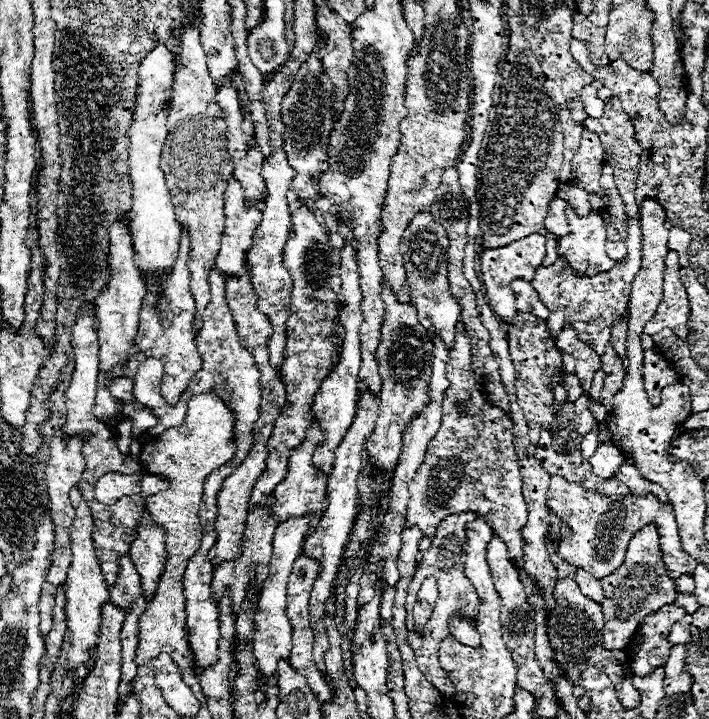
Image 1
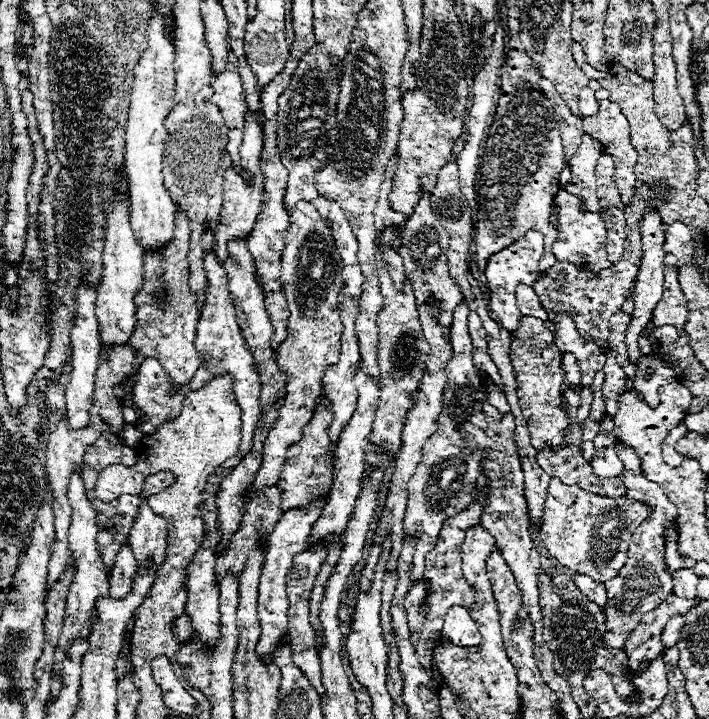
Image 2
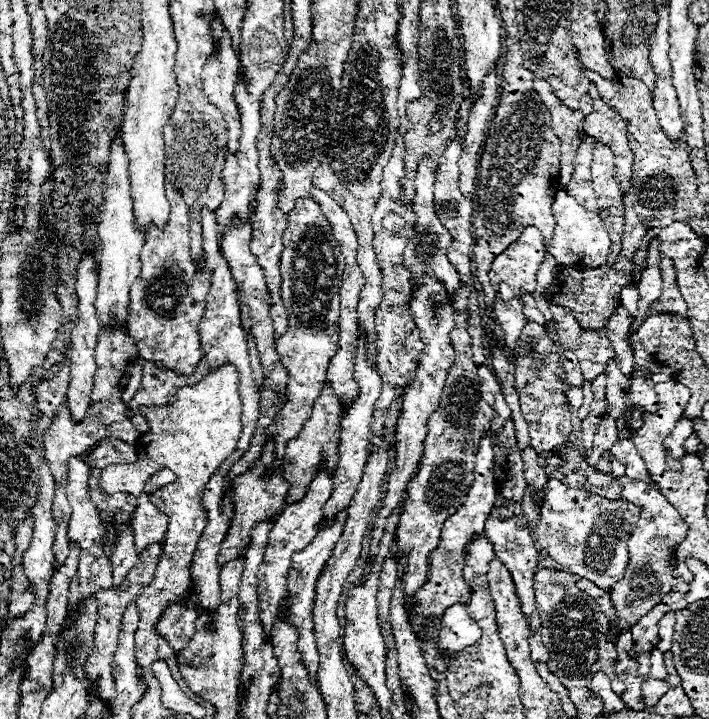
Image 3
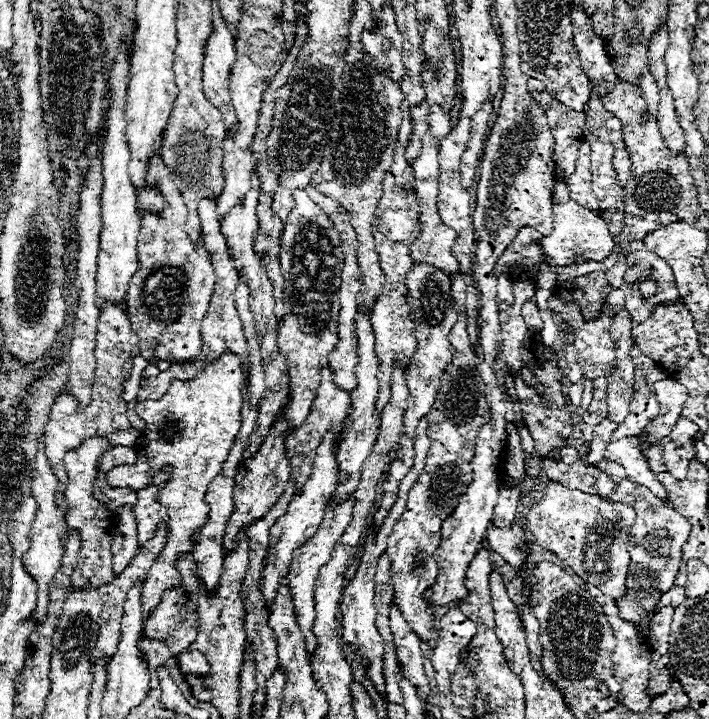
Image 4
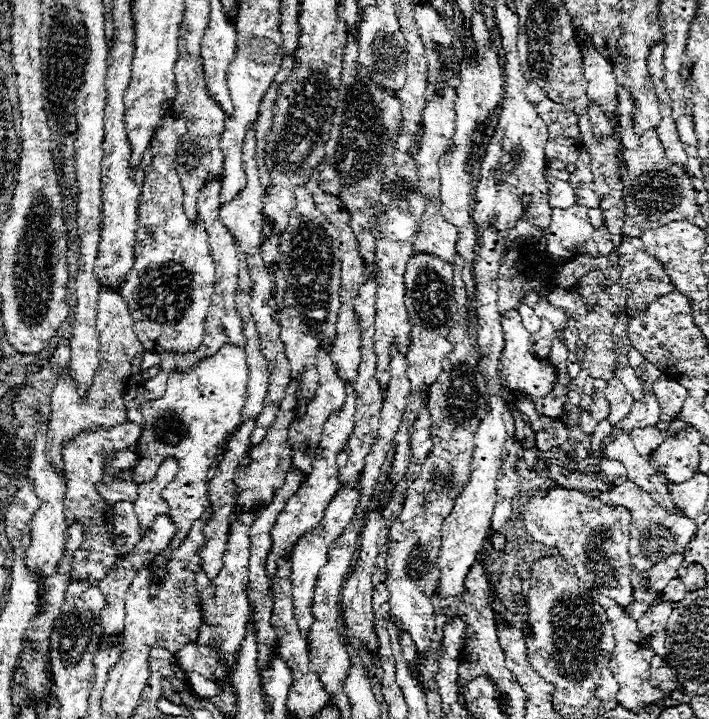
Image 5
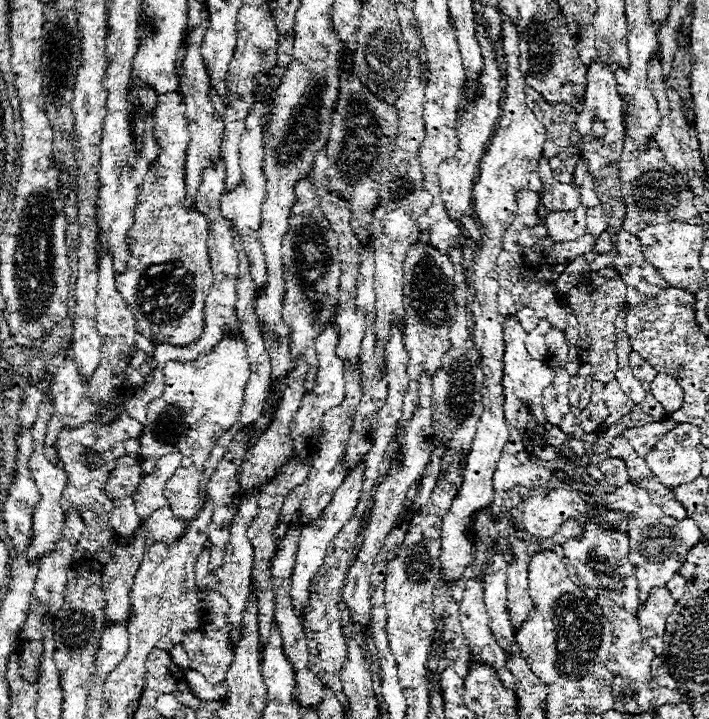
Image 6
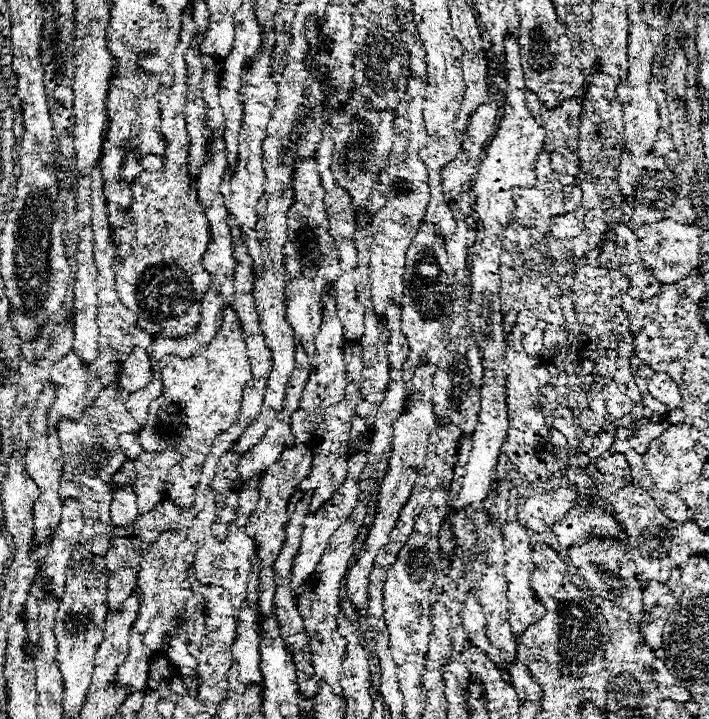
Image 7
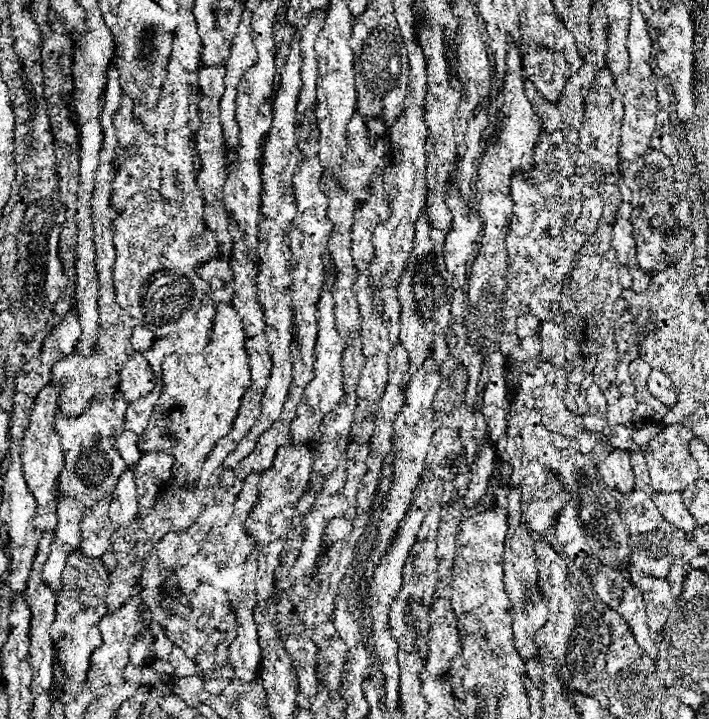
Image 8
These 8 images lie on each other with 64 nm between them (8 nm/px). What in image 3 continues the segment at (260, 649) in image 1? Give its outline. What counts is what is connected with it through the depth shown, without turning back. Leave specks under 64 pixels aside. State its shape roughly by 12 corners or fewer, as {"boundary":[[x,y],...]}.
{"boundary":[[320,466],[304,500],[284,508],[260,564],[260,620],[266,634],[288,596],[292,554],[324,518],[332,474]]}

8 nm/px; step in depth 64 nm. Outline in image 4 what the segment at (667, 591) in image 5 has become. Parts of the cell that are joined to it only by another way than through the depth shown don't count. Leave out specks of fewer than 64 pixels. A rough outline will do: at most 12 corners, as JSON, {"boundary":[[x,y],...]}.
{"boundary":[[672,586],[660,596],[662,606],[680,606],[686,598],[684,586]]}

